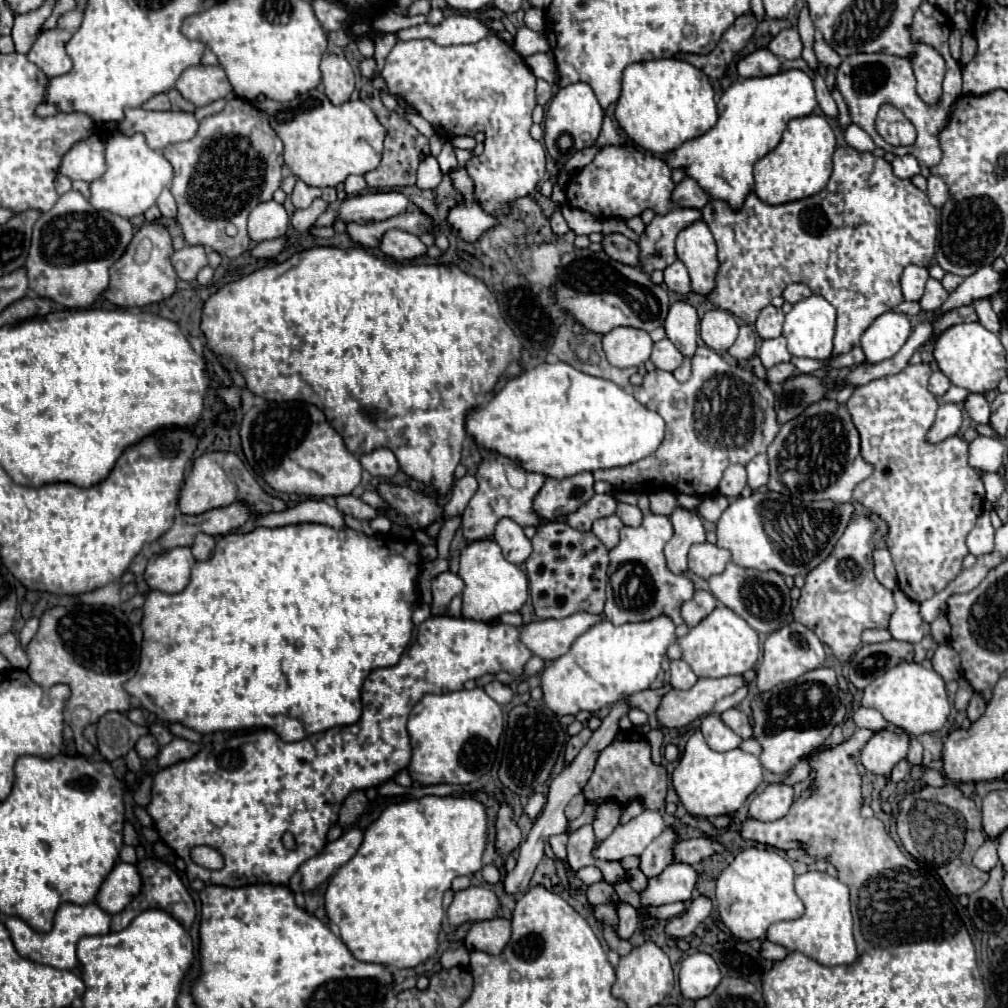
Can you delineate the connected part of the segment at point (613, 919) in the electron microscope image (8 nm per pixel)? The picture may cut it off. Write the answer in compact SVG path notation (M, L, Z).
M599 904L599 906L591 906L591 914L593 914L595 920L599 920L601 924L611 926L611 928L617 928L619 916L617 916L617 910L615 910L613 904Z

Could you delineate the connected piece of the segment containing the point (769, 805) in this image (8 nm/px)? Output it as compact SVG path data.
M771 784L751 800L749 816L755 820L771 822L783 818L793 802L793 788L787 784Z

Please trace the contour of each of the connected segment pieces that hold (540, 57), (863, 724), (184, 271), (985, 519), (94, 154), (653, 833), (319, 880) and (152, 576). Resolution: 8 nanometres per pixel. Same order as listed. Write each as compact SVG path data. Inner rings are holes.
M541 52L541 54L531 54L525 58L527 66L533 70L533 74L537 78L547 80L549 84L553 84L557 80L557 72L555 72L555 62L551 52Z
M859 708L855 714L853 714L853 720L859 728L869 728L869 730L885 730L887 728L887 722L885 718L877 712L877 710L871 710L871 708Z
M185 246L171 256L171 262L173 262L177 276L185 282L191 282L197 278L199 270L203 266L207 266L205 248L203 246Z
M983 512L975 524L975 528L969 532L967 536L967 548L971 554L981 556L993 550L993 536L995 536L995 528L991 526L989 520L989 512Z
M97 134L77 142L65 154L59 172L69 180L97 180L105 172L105 142Z
M643 810L627 824L619 824L611 836L593 848L593 858L607 862L621 862L625 856L641 856L643 850L665 830L661 812Z
M351 828L335 842L327 844L321 854L309 858L299 866L299 870L289 880L289 888L293 892L305 892L313 890L315 886L323 884L337 868L341 868L345 862L353 858L353 854L359 850L363 842L363 830Z
M173 548L159 556L153 556L145 570L145 582L151 590L161 590L163 594L177 594L189 584L191 566L195 558L191 548Z

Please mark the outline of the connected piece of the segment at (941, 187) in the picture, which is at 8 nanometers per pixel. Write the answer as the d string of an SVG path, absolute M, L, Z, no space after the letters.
M929 176L927 182L929 182L929 188L927 188L929 200L933 202L933 206L941 208L945 204L945 200L949 198L949 190L947 190L945 182L941 178L937 178L937 176Z

